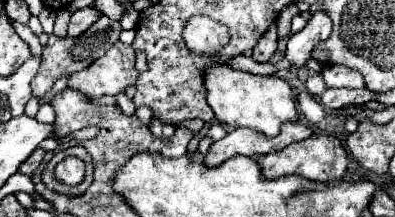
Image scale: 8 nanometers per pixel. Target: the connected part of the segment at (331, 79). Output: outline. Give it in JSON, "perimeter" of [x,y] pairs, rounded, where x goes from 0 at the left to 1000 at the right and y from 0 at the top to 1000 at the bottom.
{"perimeter":[[[828,300],[818,309],[813,327],[818,364],[823,364],[823,392],[828,401],[843,401],[843,410],[924,410],[924,373],[919,355],[884,318],[884,309],[868,309],[868,300]]]}

